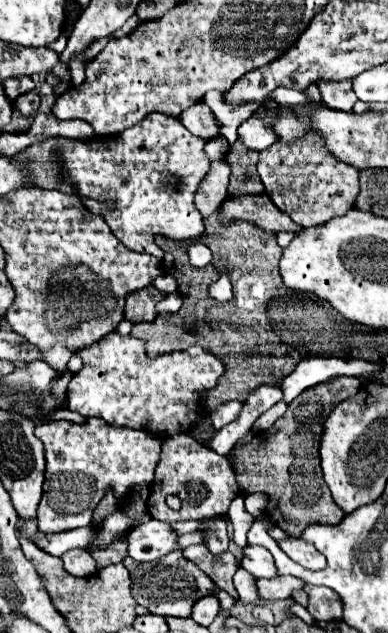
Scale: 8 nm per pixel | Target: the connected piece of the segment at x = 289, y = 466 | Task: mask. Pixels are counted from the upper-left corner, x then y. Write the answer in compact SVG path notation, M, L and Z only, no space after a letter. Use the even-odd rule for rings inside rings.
M334 377L332 381L318 383L292 403L288 403L286 413L264 433L256 435L256 441L244 443L236 449L234 471L236 481L244 495L262 491L270 499L266 515L284 529L290 537L298 537L304 525L312 521L324 521L336 525L342 521L344 511L334 503L328 485L322 479L322 469L318 461L318 441L320 429L328 413L342 399L356 395L360 389L358 377ZM256 443L256 447L254 447Z

